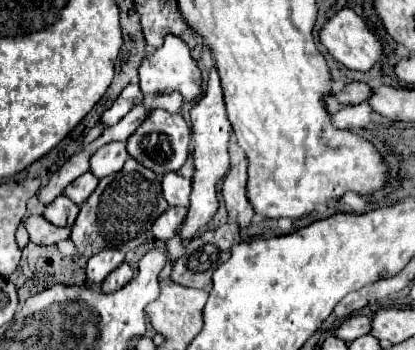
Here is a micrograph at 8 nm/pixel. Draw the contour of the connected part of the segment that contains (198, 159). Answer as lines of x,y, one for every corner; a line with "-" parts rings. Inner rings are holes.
216,67
208,71
208,81
204,91
200,93
198,101
192,103
190,107
190,119
192,119
192,157
194,157
194,175
192,175
192,195
190,195
190,207
186,221
178,229
178,235
182,241
192,239
202,227
206,227
212,217
216,215
220,207
220,195
218,195
218,181
228,173
230,167
230,155
228,155
228,145
230,145
230,135
232,135
232,125
226,115
226,105
222,97
222,87
220,87
220,77

